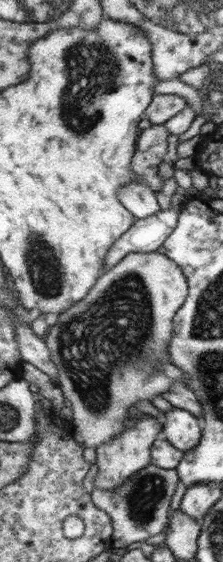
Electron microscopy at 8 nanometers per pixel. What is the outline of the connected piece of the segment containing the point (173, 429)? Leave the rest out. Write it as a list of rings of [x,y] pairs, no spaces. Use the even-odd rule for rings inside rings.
[[[172,408],[164,412],[162,417],[161,436],[176,449],[186,453],[200,441],[202,435],[201,421],[189,411]]]

